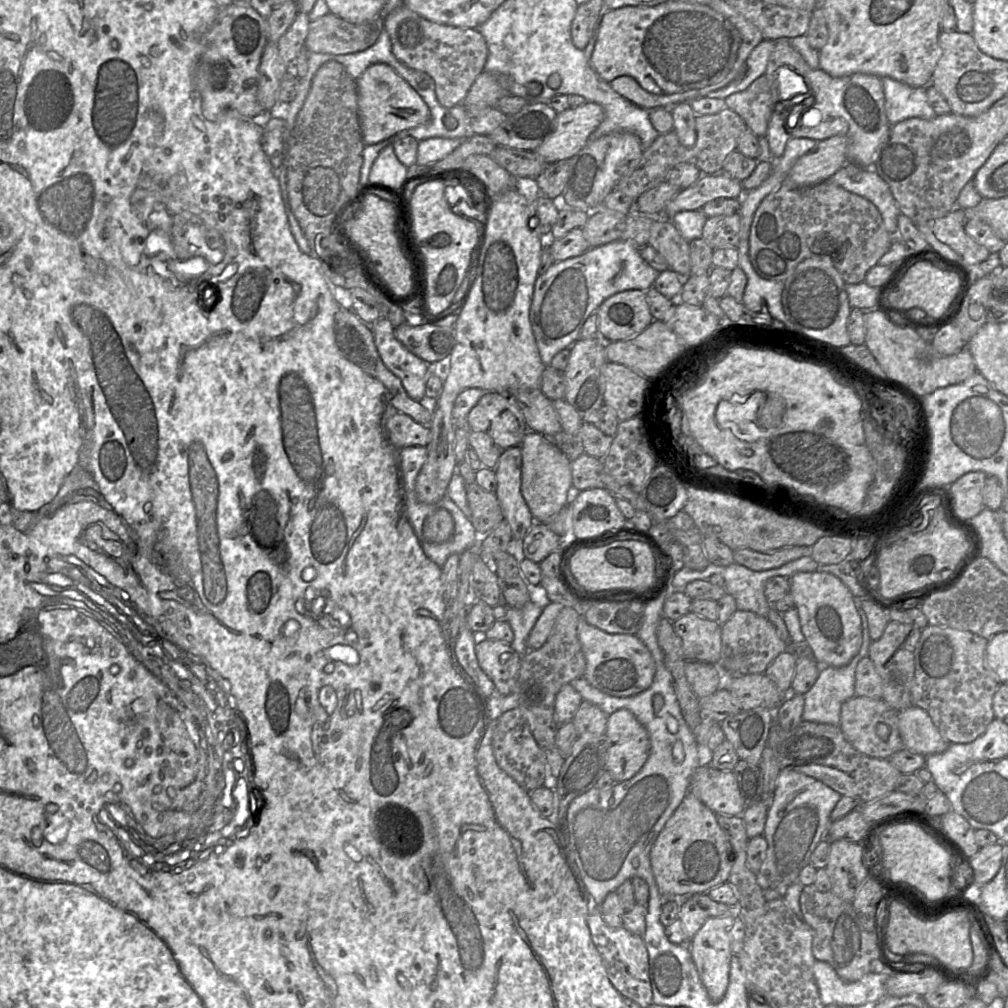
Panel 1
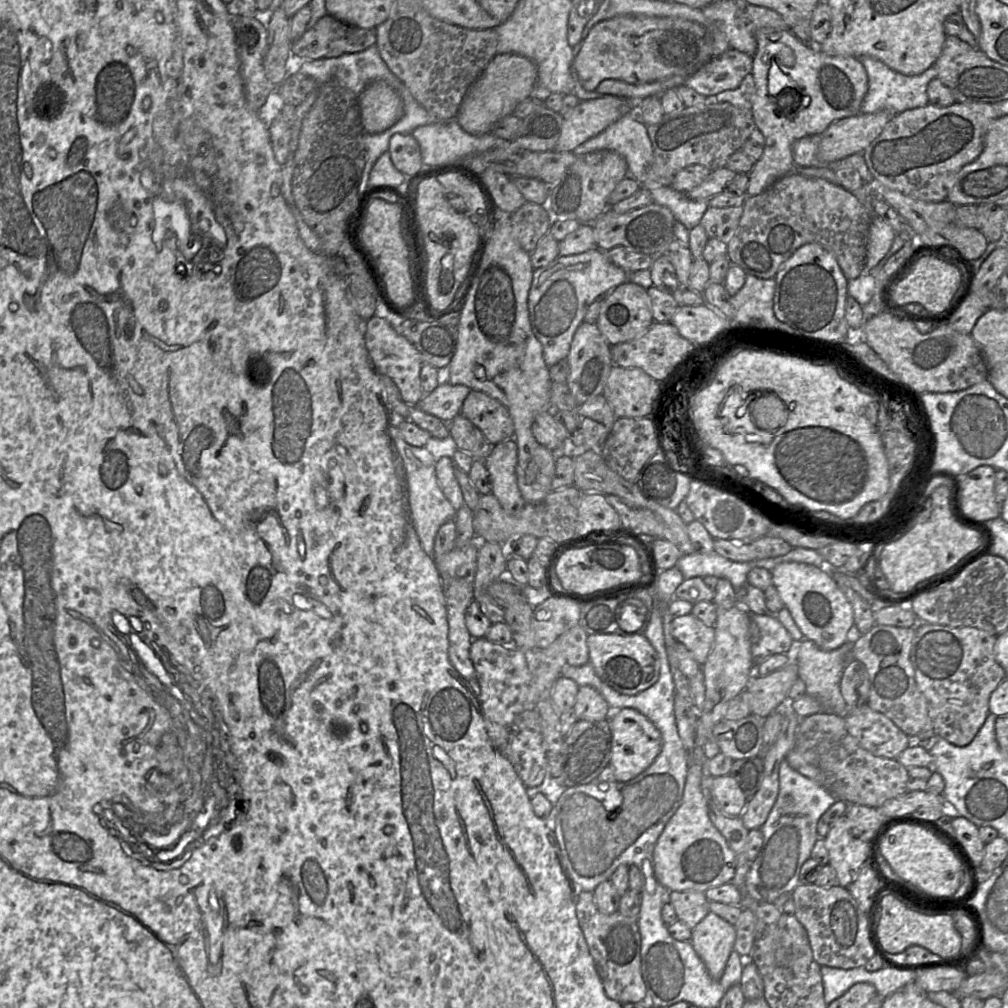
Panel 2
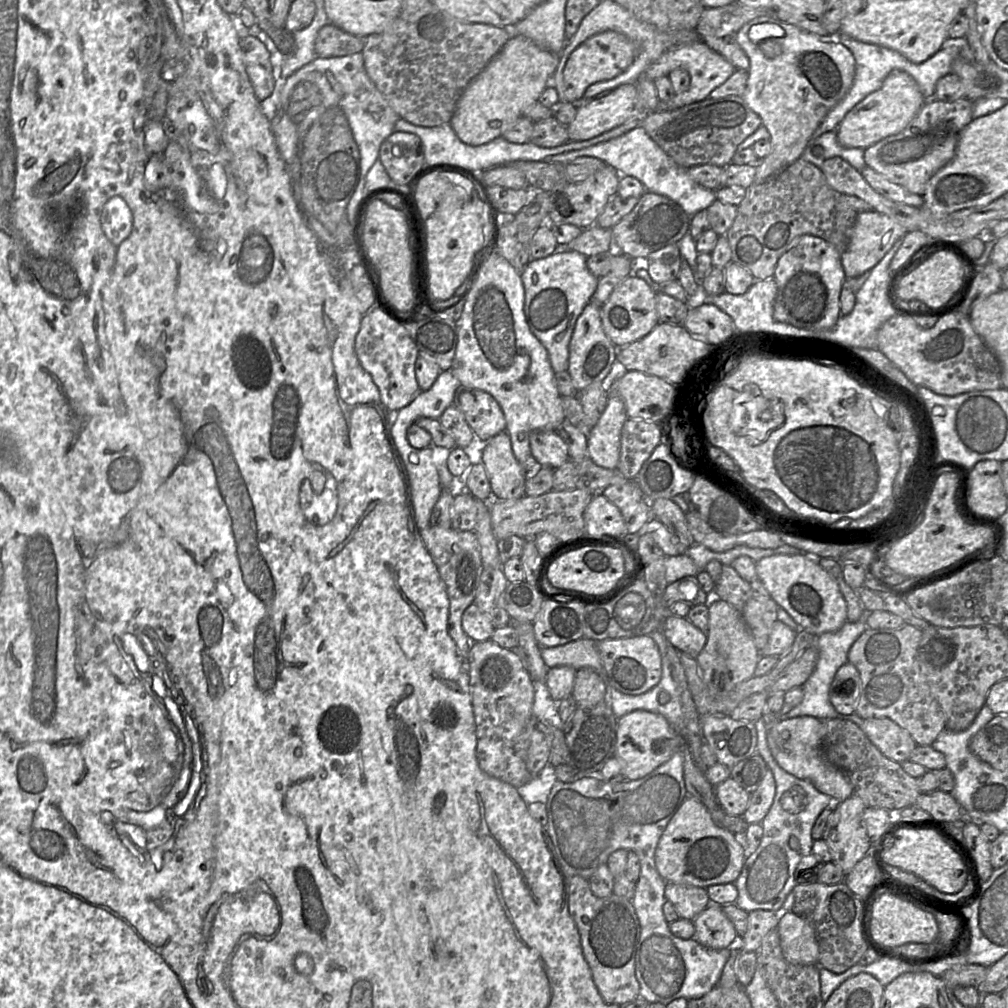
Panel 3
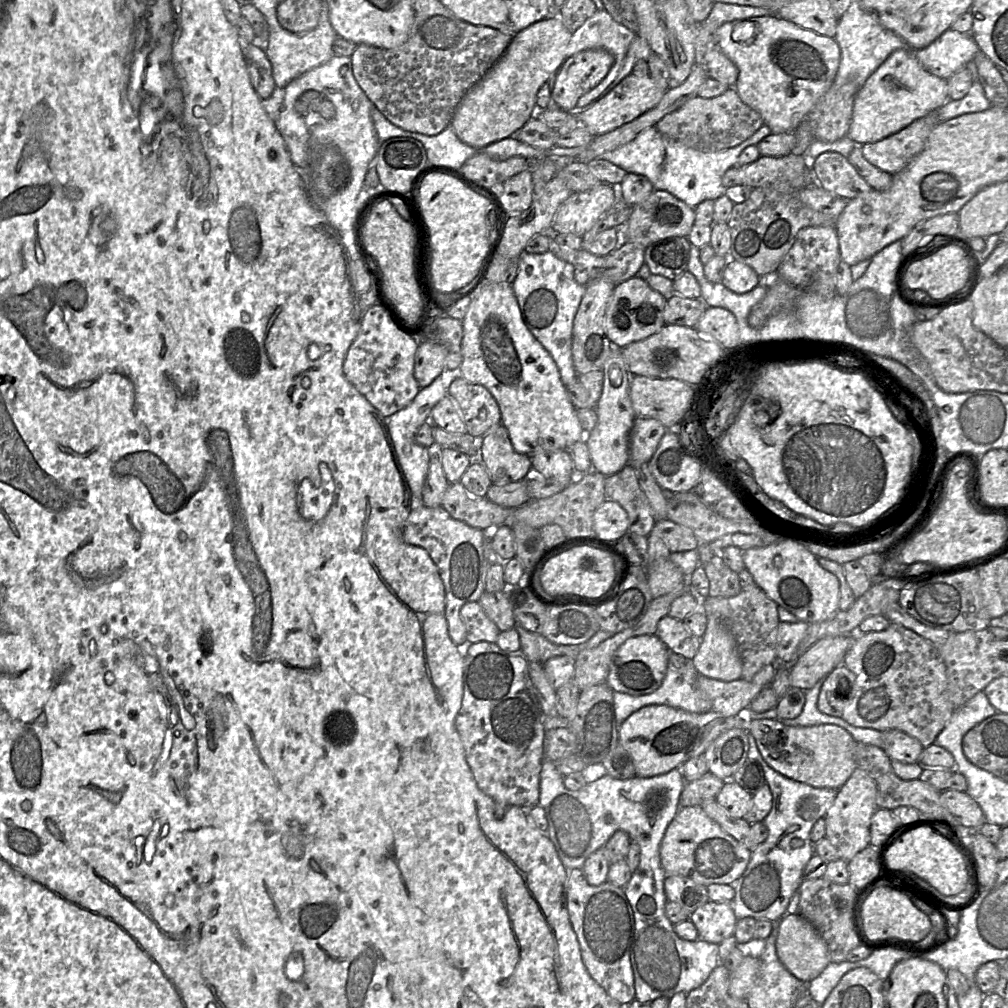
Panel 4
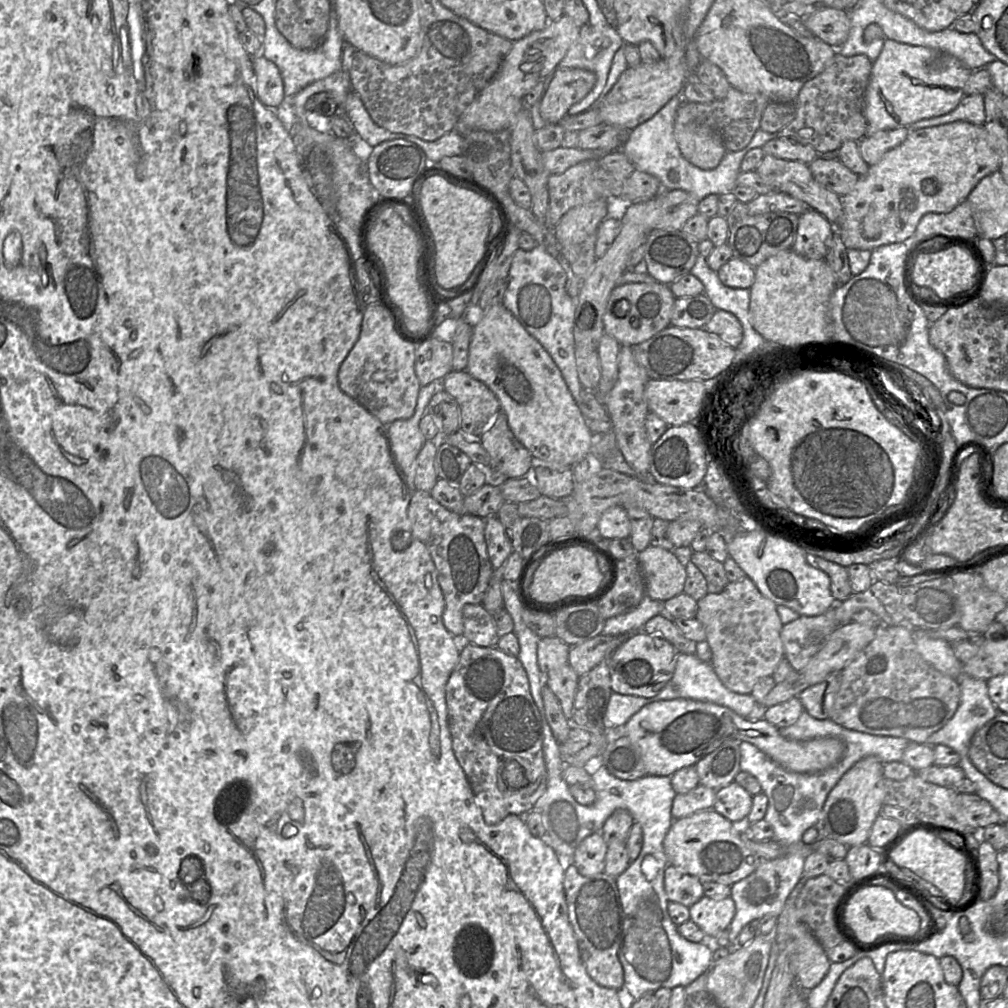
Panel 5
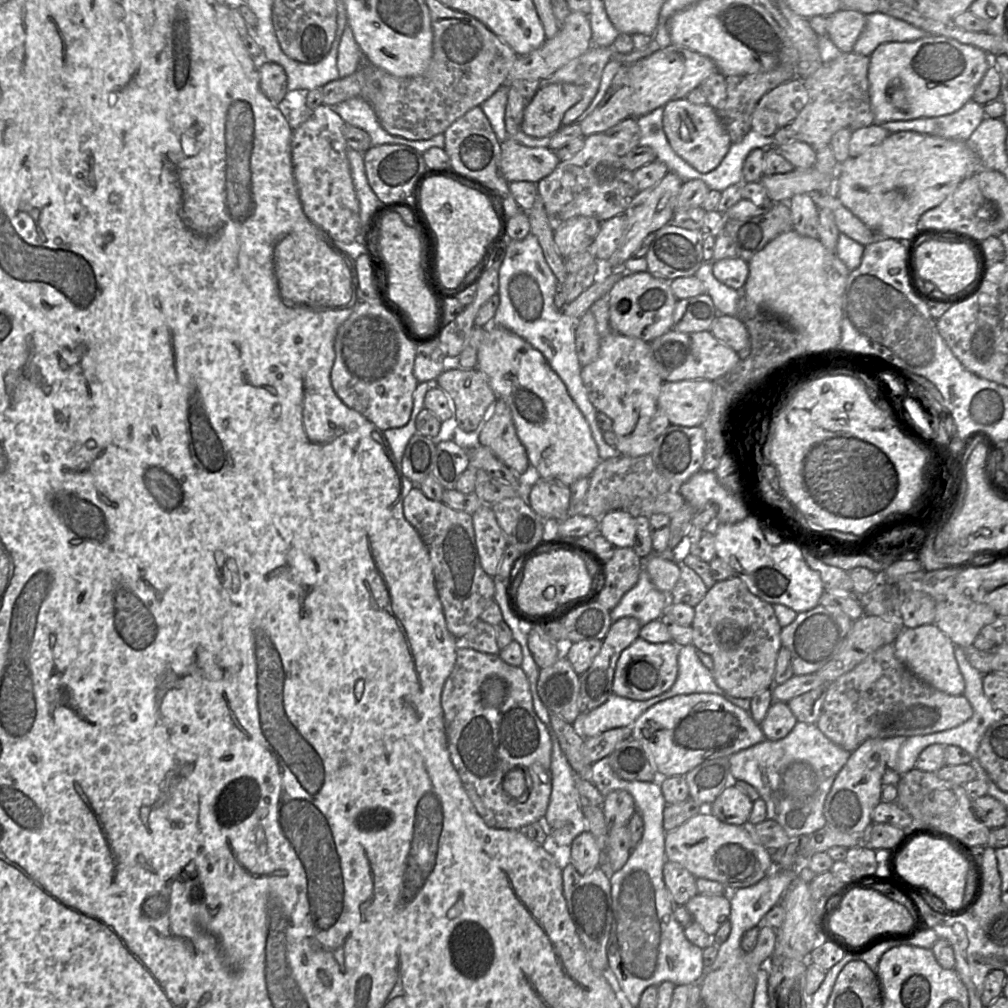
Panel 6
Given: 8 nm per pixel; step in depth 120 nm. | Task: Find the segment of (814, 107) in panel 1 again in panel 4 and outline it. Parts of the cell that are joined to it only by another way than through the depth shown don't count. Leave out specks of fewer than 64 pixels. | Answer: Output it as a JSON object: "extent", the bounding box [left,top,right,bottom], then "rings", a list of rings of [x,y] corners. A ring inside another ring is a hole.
{"extent":[716,13,841,134],"rings":[[[775,13],[752,17],[745,20],[725,22],[717,28],[716,36],[722,52],[737,66],[739,70],[738,78],[733,87],[736,89],[741,100],[761,115],[764,124],[771,129],[772,134],[794,132],[806,118],[807,114],[813,109],[818,100],[832,86],[840,66],[841,50],[835,38],[820,35],[809,29],[804,29],[793,22],[779,18]]]}

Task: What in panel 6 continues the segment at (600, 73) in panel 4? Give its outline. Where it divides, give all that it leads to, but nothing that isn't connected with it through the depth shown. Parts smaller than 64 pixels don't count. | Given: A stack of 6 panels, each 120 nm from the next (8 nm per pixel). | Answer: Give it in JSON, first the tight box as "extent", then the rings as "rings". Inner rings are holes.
{"extent":[520,83,581,138],"rings":[[[554,83],[540,88],[532,99],[527,100],[520,130],[535,138],[553,135],[561,128],[564,114],[580,99],[581,88],[570,83]]]}

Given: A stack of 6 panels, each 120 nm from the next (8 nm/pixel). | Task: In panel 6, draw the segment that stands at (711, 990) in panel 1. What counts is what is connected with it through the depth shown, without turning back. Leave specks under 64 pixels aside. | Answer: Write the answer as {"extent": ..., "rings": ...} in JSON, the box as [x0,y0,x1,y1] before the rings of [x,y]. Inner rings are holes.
{"extent":[685,894,731,936],"rings":[[[696,894],[685,905],[693,922],[714,936],[730,917],[731,904],[724,895]]]}

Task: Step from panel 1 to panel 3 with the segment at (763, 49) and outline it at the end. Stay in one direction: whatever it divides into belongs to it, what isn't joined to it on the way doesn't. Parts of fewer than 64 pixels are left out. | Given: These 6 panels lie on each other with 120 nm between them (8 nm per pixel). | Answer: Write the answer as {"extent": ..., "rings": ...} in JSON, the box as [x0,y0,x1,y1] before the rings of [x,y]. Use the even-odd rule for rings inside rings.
{"extent":[641,41,736,111],"rings":[[[698,41],[696,43],[677,45],[667,50],[656,61],[651,63],[641,76],[646,76],[654,82],[657,78],[668,76],[671,71],[678,68],[684,69],[689,73],[689,88],[685,92],[675,94],[667,102],[660,102],[656,111],[674,110],[704,100],[736,71],[735,67],[722,55],[710,49],[705,43]]]}

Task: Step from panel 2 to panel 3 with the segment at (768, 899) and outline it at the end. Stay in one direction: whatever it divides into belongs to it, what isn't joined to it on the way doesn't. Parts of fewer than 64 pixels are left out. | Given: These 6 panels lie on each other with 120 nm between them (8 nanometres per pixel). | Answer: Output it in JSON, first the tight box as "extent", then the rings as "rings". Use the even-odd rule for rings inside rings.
{"extent":[735,718,833,912],"rings":[[[762,718],[755,723],[756,753],[772,771],[776,793],[772,806],[761,822],[763,836],[755,850],[748,850],[743,868],[735,881],[738,890],[736,905],[746,912],[778,911],[796,886],[795,870],[800,861],[812,853],[812,828],[821,812],[832,806],[833,799],[819,792],[810,782],[796,778],[783,770],[772,756],[767,743],[767,726]]]}

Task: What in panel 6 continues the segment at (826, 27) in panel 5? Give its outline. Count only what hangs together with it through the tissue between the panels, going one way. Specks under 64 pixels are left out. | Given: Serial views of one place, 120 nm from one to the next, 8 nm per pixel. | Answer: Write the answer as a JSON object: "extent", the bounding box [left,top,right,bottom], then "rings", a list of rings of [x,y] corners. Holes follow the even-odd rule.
{"extent":[828,10,866,53],"rings":[[[839,10],[828,16],[828,37],[842,52],[851,53],[866,26],[866,16],[853,10]]]}

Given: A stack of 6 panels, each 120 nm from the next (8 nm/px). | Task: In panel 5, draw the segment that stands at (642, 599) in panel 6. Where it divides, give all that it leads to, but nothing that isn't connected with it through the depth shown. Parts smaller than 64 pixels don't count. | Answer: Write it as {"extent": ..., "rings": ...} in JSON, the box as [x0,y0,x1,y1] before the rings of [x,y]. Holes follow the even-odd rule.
{"extent":[602,595,664,636],"rings":[[[646,595],[632,611],[607,619],[602,635],[629,636],[642,630],[651,618],[660,614],[664,614],[663,602],[653,600]]]}

